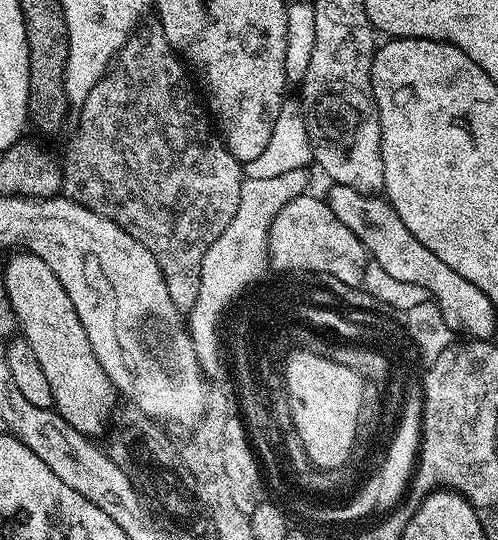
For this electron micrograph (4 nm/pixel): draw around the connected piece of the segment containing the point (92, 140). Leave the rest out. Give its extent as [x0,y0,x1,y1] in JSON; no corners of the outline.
[60,23,243,315]

